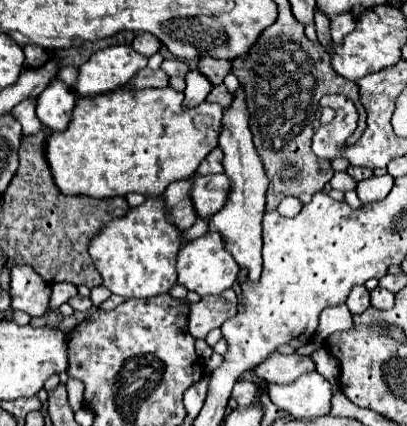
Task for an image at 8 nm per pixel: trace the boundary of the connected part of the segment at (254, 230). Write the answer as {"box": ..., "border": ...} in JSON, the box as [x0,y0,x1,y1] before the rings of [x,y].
{"box":[208,87,268,283],"border":[[[244,87],[236,91],[230,107],[224,109],[222,117],[222,131],[220,131],[220,149],[224,151],[224,173],[232,179],[232,191],[228,197],[228,203],[212,217],[208,217],[210,231],[220,231],[228,251],[234,255],[234,259],[246,269],[246,281],[258,283],[262,275],[262,215],[266,205],[266,189],[268,179],[262,169],[262,161],[254,149],[252,133],[248,129],[248,109],[244,99]]]}

